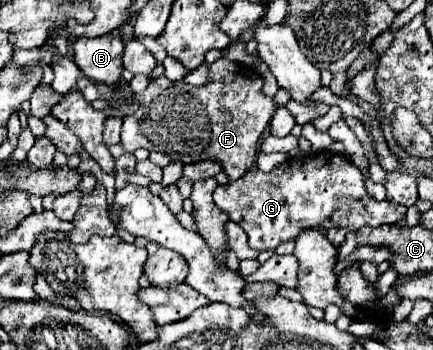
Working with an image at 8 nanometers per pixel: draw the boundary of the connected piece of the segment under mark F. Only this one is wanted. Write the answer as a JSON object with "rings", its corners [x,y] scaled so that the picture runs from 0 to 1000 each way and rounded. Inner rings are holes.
{"rings":[[[513,166],[485,189],[485,229],[490,234],[480,234],[476,246],[439,246],[430,234],[397,234],[383,217],[346,229],[333,263],[309,269],[309,291],[319,297],[319,314],[286,331],[282,417],[291,417],[291,434],[309,434],[314,423],[360,429],[360,434],[383,440],[393,457],[416,457],[420,469],[499,457],[513,469],[513,486],[527,497],[531,514],[559,509],[559,497],[591,463],[605,383],[619,349],[628,343],[642,297],[633,280],[605,263],[610,229],[577,189],[559,189],[550,177],[531,177]]]}

